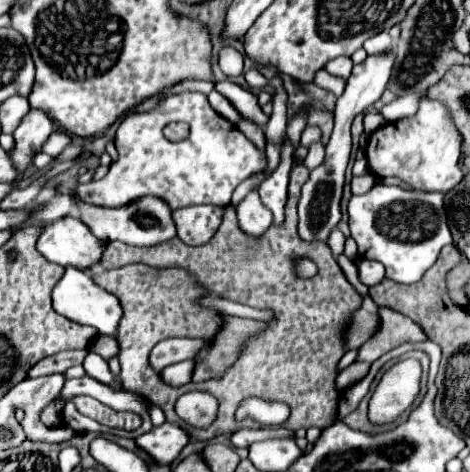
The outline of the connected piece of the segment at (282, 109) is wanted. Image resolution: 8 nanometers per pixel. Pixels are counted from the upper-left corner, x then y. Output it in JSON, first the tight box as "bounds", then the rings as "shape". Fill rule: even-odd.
{"bounds":[265,77,287,149],"shape":[[[279,77],[271,79],[271,85],[275,87],[273,115],[269,119],[269,125],[265,127],[265,135],[275,147],[281,149],[281,141],[285,139],[285,127],[287,127],[287,93],[285,93]]]}

